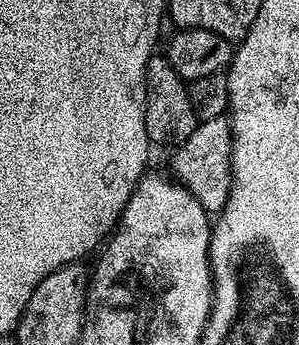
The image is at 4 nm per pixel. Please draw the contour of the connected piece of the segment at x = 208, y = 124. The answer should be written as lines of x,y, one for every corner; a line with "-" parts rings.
228,116
216,117
200,122
195,131
182,144
176,146
173,157
173,173
180,184
192,193
193,198
205,208
206,213
216,215
221,212
223,206
227,203
229,188
233,182
233,168
231,167
231,151
233,150
233,128
229,125

